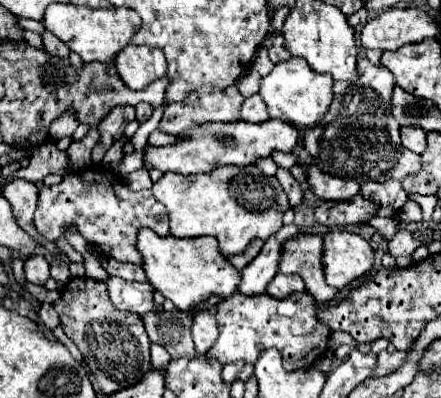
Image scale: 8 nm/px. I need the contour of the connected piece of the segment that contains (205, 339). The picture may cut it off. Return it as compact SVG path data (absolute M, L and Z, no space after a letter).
M198 311L192 323L192 339L198 355L206 355L206 351L212 347L216 337L218 337L218 327L214 315L210 311Z

